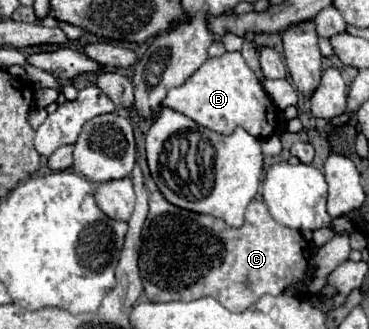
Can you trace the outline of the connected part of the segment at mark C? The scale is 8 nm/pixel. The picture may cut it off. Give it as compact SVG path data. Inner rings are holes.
M154 191L138 265L144 293L154 303L214 297L230 311L244 311L260 295L280 295L288 285L308 279L308 243L298 231L276 223L260 199L248 205L244 225L234 229L222 219L180 209Z

